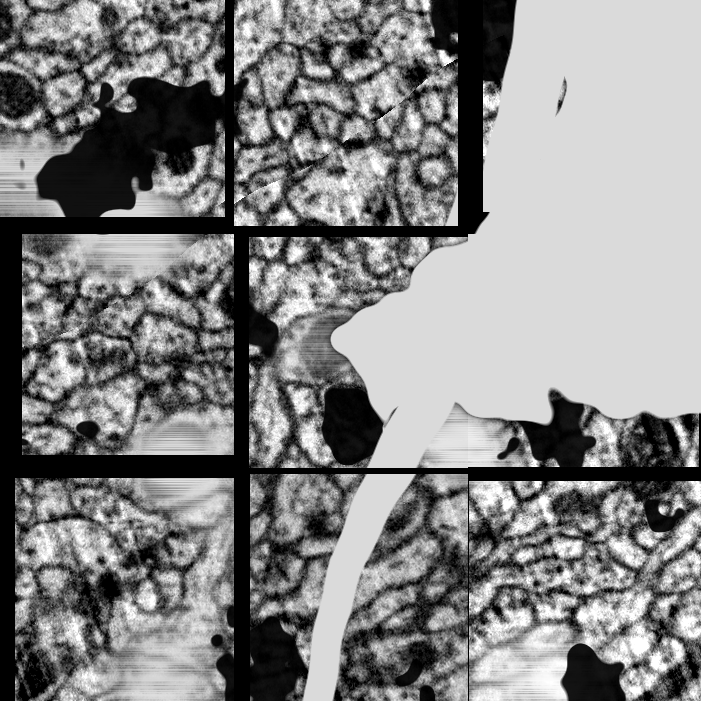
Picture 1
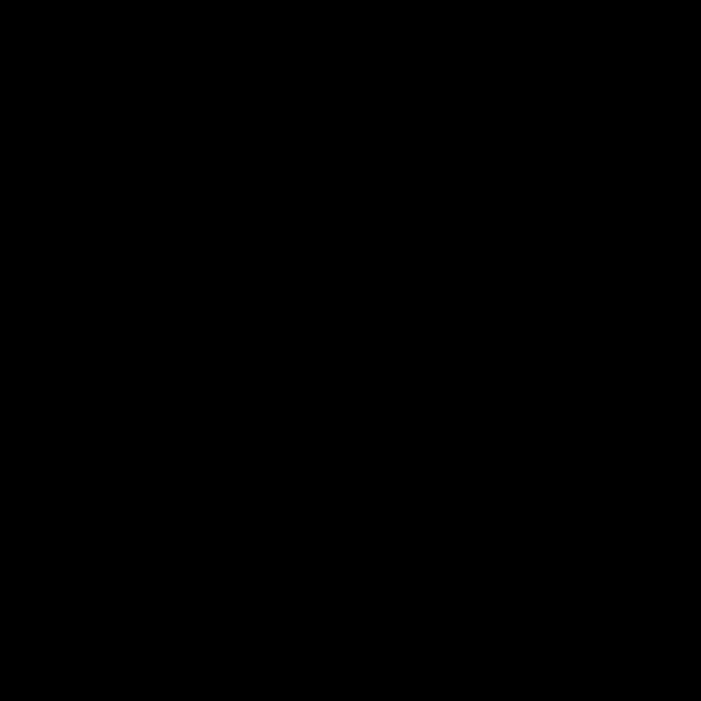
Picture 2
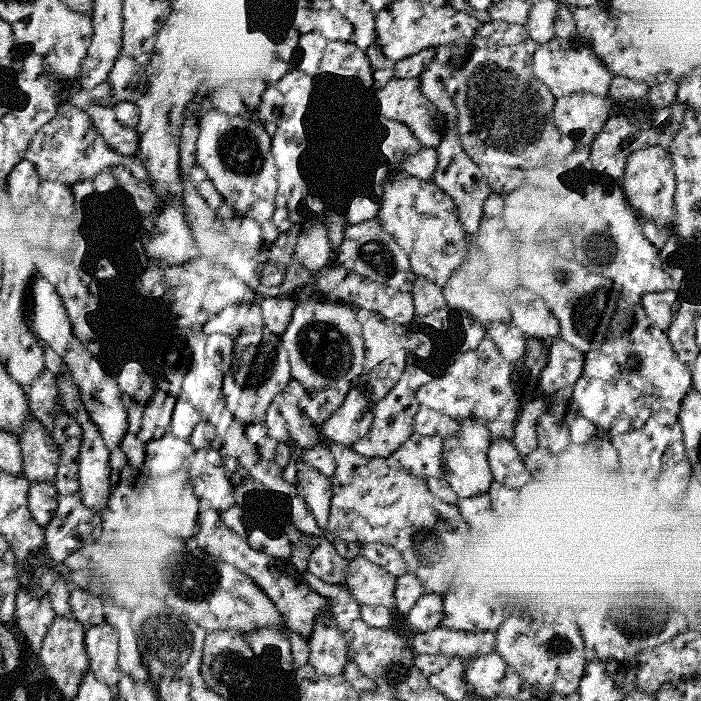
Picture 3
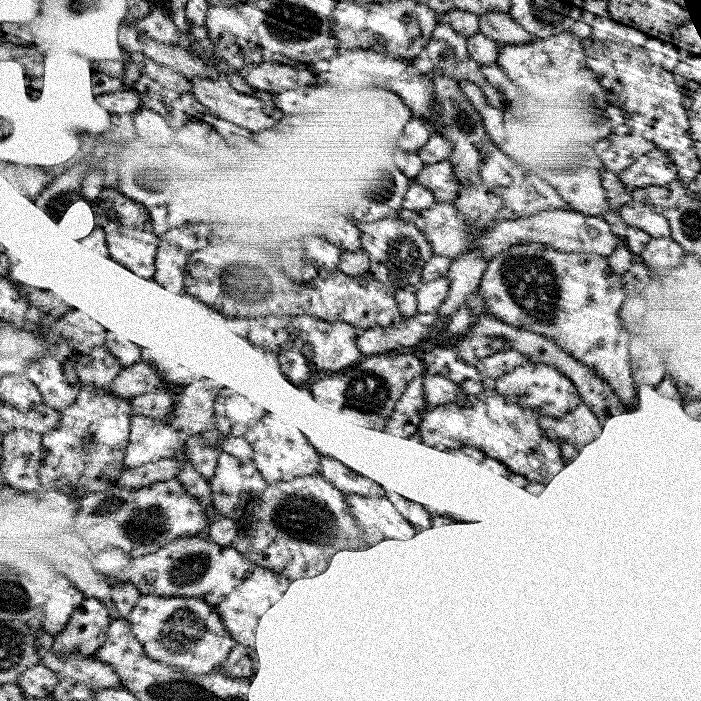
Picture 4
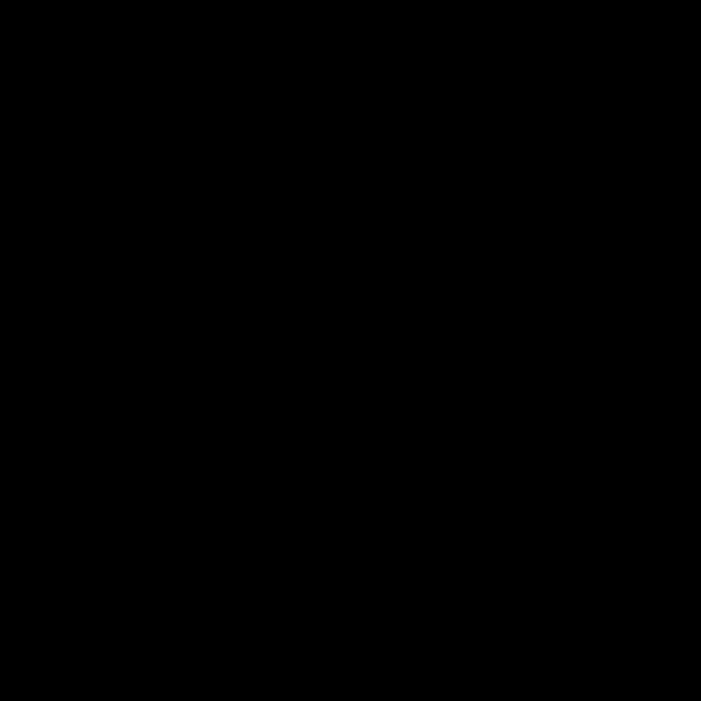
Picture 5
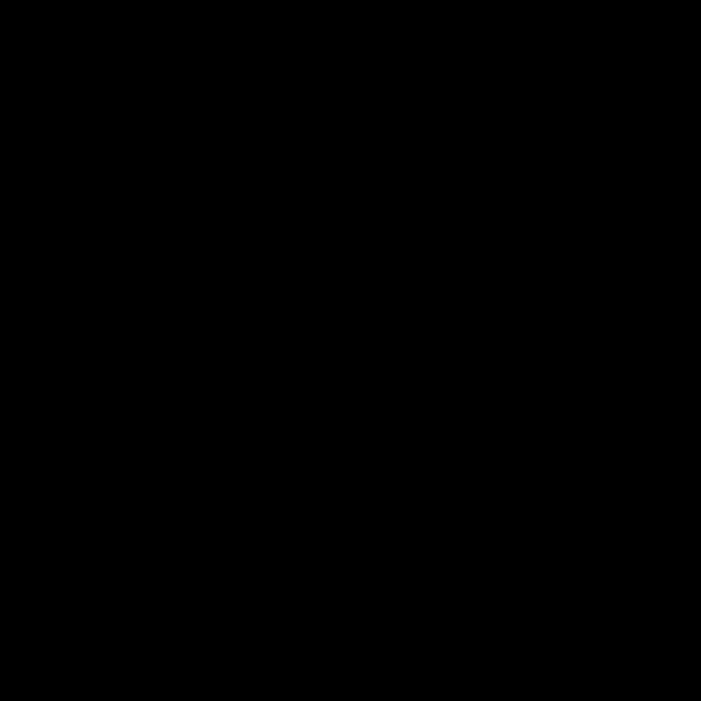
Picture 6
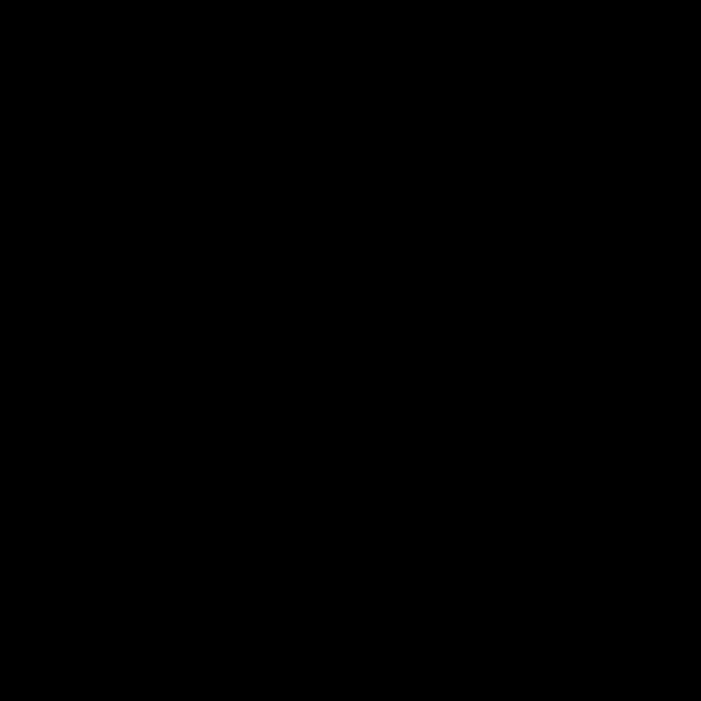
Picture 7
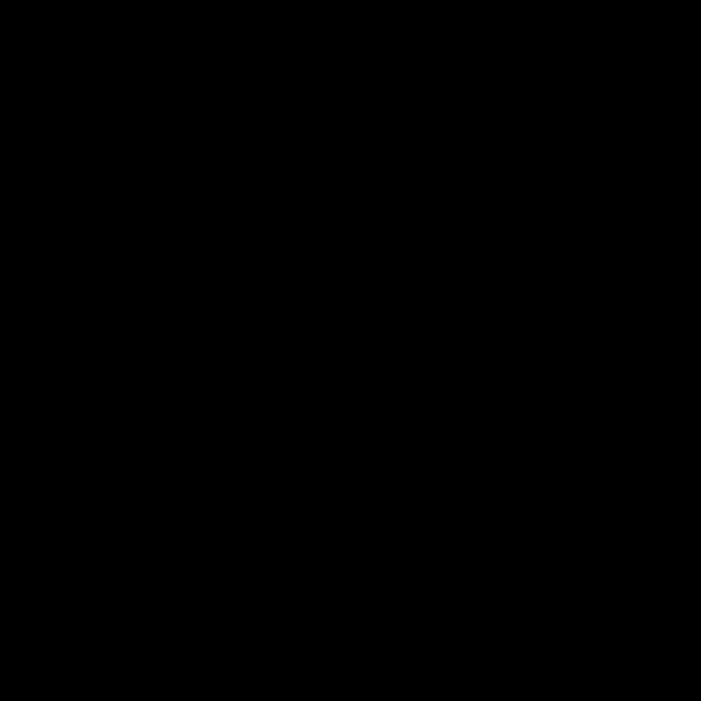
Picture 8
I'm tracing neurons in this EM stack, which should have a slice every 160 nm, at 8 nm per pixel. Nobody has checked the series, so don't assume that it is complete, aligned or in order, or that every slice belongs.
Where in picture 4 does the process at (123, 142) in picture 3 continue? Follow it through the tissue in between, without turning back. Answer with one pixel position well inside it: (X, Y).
(700, 368)

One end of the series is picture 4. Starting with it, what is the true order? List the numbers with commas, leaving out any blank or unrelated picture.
4, 3, 1

